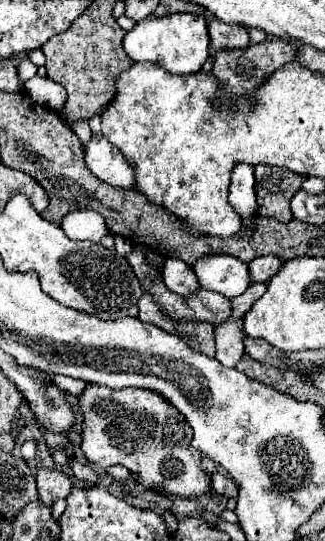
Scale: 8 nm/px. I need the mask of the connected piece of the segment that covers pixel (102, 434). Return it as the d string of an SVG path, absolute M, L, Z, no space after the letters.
M88 384L80 400L80 410L84 412L84 440L82 452L84 456L100 468L110 466L124 466L136 478L136 482L154 492L162 492L164 496L182 496L182 498L196 498L204 494L214 494L210 474L200 466L202 454L190 444L192 442L192 428L188 426L186 418L162 396L154 392L146 392L140 388L122 388L118 392L110 388L102 388L96 384Z

